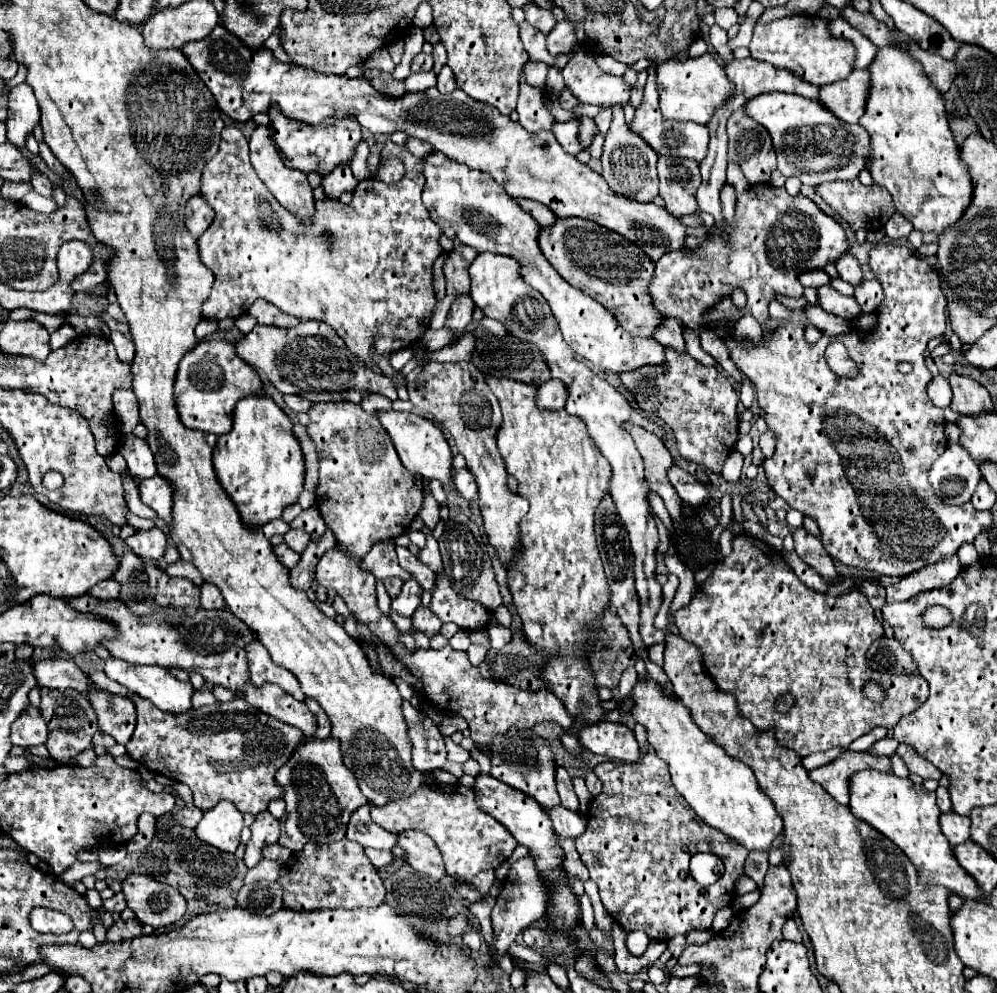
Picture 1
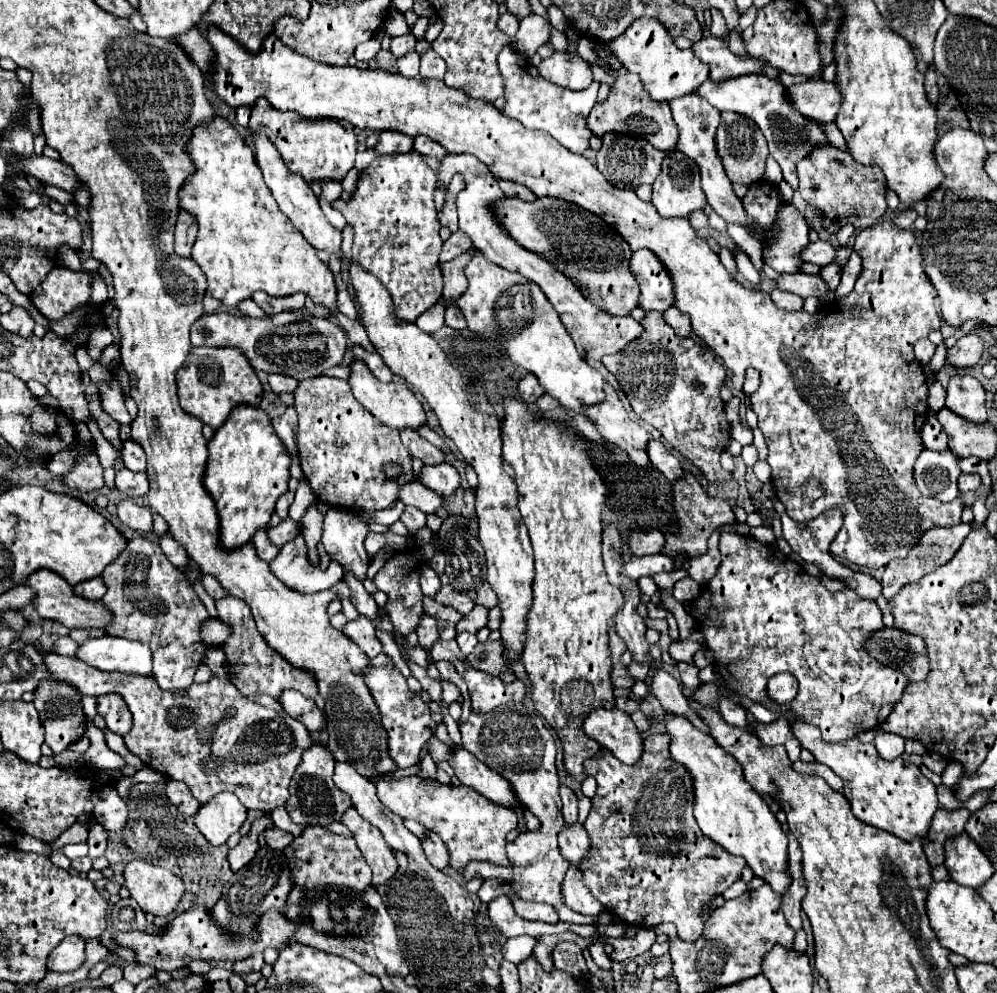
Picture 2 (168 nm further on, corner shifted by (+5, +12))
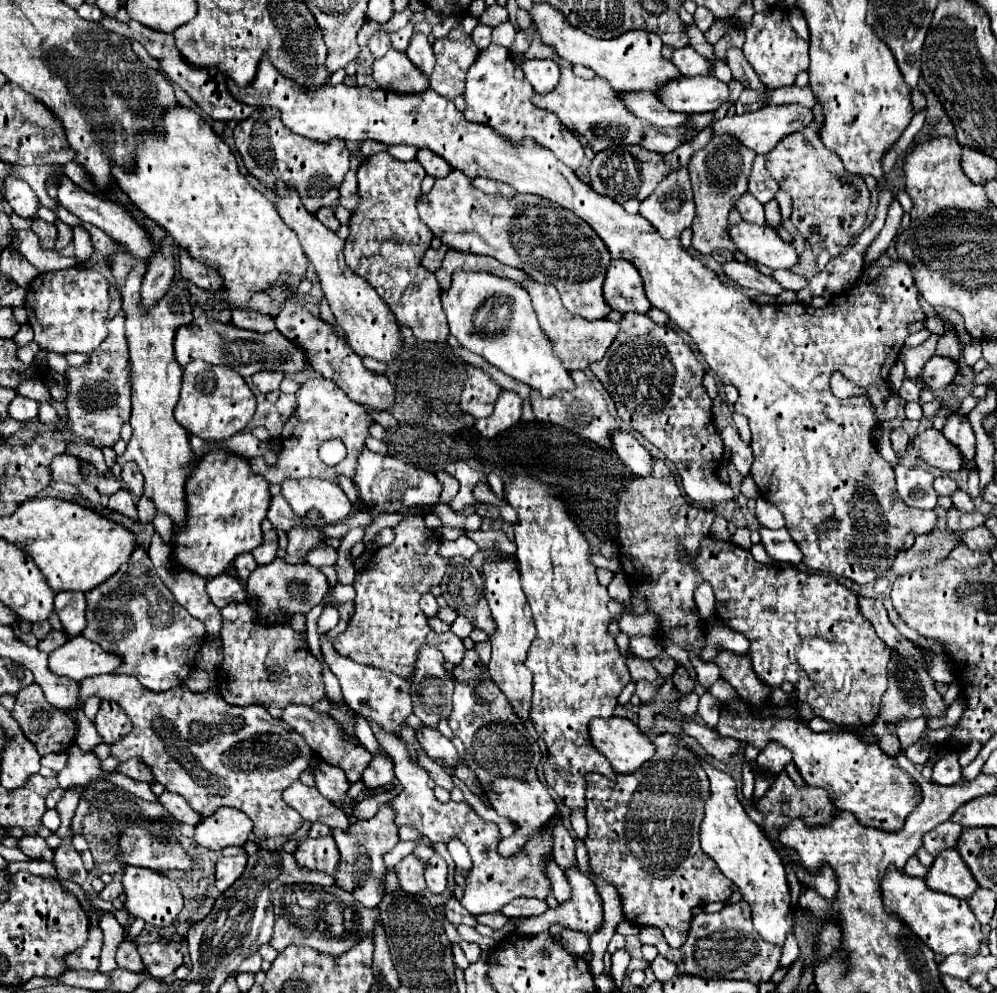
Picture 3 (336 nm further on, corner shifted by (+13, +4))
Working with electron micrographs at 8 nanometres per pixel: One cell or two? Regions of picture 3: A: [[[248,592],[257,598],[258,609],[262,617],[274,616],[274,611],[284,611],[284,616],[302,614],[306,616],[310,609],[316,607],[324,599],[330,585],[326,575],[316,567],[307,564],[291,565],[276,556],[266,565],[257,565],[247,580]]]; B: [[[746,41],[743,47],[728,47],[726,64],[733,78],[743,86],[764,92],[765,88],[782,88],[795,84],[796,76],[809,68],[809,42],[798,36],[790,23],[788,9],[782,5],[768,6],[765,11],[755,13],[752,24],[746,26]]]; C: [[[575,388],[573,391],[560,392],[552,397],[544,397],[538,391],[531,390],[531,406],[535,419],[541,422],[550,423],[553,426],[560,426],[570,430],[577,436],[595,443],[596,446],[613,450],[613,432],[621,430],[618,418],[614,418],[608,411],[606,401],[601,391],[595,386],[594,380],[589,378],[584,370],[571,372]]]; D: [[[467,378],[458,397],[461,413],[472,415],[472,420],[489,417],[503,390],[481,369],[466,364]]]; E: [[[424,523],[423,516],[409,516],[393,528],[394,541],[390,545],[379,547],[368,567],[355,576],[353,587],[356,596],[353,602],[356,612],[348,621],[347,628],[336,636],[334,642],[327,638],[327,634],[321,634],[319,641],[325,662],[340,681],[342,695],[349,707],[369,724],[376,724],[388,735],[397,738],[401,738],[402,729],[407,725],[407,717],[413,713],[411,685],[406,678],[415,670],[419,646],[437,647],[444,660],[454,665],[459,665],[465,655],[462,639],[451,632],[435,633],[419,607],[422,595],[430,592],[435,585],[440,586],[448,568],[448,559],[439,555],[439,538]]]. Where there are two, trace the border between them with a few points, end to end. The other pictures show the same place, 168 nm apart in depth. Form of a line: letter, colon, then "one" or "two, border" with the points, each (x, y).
A: one
B: two, border (741, 49), (743, 57), (765, 87)
C: one
D: one
E: two, border (333, 642), (332, 645), (344, 657), (391, 671), (405, 678)

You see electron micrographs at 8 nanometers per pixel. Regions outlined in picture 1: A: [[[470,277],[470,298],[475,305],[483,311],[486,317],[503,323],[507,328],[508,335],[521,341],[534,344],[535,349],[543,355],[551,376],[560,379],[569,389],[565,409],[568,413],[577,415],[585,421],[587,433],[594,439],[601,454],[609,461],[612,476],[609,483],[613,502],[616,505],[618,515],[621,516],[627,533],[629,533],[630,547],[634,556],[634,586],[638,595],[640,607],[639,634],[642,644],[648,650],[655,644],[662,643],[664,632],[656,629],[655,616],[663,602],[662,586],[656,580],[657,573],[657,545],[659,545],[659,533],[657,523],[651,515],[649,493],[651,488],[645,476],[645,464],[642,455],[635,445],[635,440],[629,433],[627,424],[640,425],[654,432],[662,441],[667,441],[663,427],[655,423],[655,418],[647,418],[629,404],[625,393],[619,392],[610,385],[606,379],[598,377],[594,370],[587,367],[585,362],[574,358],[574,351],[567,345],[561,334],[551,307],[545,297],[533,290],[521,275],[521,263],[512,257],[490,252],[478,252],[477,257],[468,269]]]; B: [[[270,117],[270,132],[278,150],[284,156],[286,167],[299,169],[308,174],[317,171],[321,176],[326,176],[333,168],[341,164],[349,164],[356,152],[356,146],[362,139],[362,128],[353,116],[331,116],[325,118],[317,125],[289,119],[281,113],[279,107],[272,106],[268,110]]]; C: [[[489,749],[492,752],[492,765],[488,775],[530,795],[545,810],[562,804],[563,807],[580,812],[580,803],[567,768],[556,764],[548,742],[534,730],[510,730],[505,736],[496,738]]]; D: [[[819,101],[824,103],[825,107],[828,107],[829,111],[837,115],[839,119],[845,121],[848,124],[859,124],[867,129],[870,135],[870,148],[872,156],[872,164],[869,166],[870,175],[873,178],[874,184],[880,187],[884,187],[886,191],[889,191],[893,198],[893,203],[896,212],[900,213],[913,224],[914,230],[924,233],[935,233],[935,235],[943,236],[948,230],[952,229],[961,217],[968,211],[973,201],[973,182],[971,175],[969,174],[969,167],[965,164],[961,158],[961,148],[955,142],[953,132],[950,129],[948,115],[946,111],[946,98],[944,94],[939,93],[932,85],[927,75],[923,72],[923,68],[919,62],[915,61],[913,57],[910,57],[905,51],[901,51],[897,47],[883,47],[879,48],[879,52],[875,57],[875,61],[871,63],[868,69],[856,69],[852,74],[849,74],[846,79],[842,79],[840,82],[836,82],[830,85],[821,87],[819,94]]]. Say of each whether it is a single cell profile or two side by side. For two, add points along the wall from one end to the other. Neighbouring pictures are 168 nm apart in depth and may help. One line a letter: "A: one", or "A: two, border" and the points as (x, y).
A: one
B: one
C: two, border (557, 765), (555, 767), (554, 779), (555, 788), (561, 803)
D: two, border (868, 69), (871, 76), (870, 89), (864, 112), (858, 119), (858, 123)

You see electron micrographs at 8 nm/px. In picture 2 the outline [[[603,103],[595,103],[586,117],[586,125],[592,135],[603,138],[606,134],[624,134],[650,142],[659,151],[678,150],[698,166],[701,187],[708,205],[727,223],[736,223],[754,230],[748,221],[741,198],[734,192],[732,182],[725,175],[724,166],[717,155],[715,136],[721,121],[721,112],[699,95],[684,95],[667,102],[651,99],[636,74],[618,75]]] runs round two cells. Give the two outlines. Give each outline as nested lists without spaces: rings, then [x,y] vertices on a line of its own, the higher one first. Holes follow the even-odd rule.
[[[636,74],[618,75],[609,88],[610,92],[605,101],[595,103],[586,117],[586,125],[592,135],[600,138],[611,133],[630,135],[650,142],[659,151],[671,152],[671,150],[675,150],[679,130],[667,102],[651,99]]]
[[[695,94],[670,99],[667,104],[679,130],[675,150],[693,159],[698,166],[701,173],[701,187],[706,194],[708,205],[725,222],[740,224],[747,229],[754,230],[755,224],[748,221],[741,198],[737,197],[734,192],[732,182],[729,182],[725,175],[724,166],[721,166],[721,159],[717,155],[715,136],[720,126],[721,112],[718,112],[707,99]]]

